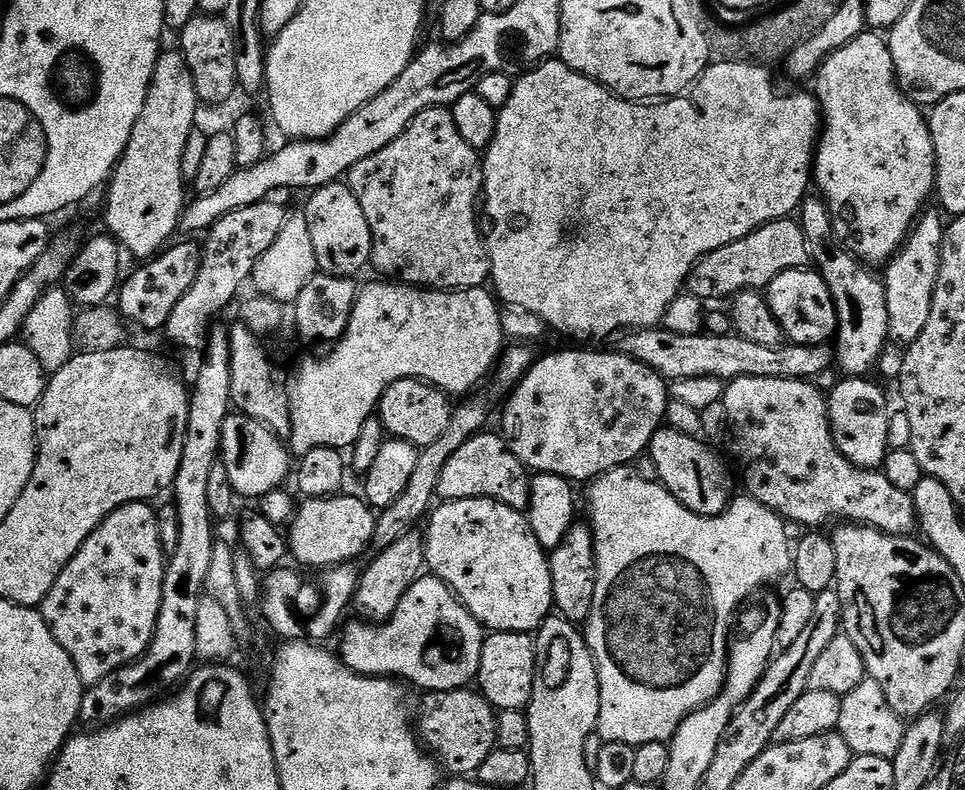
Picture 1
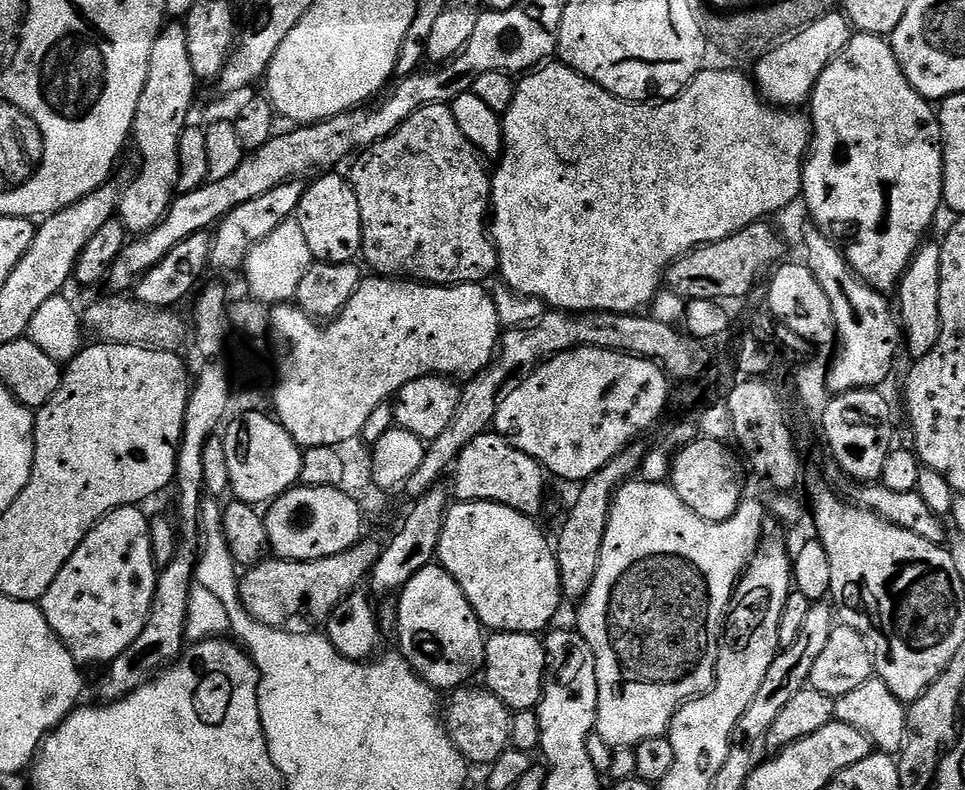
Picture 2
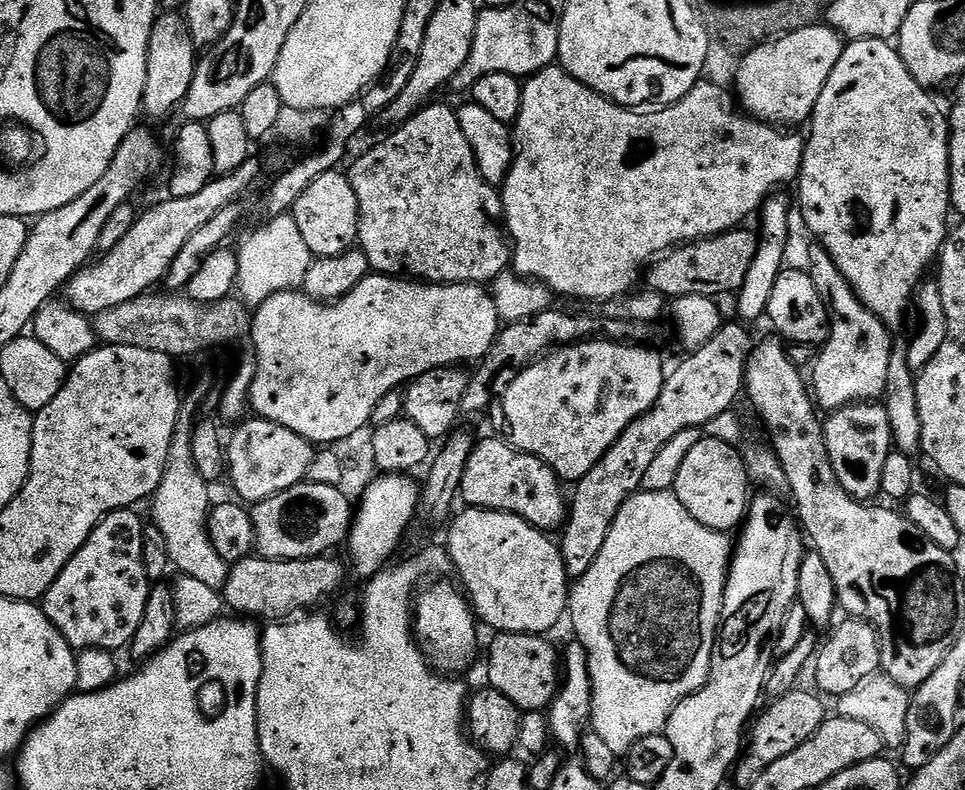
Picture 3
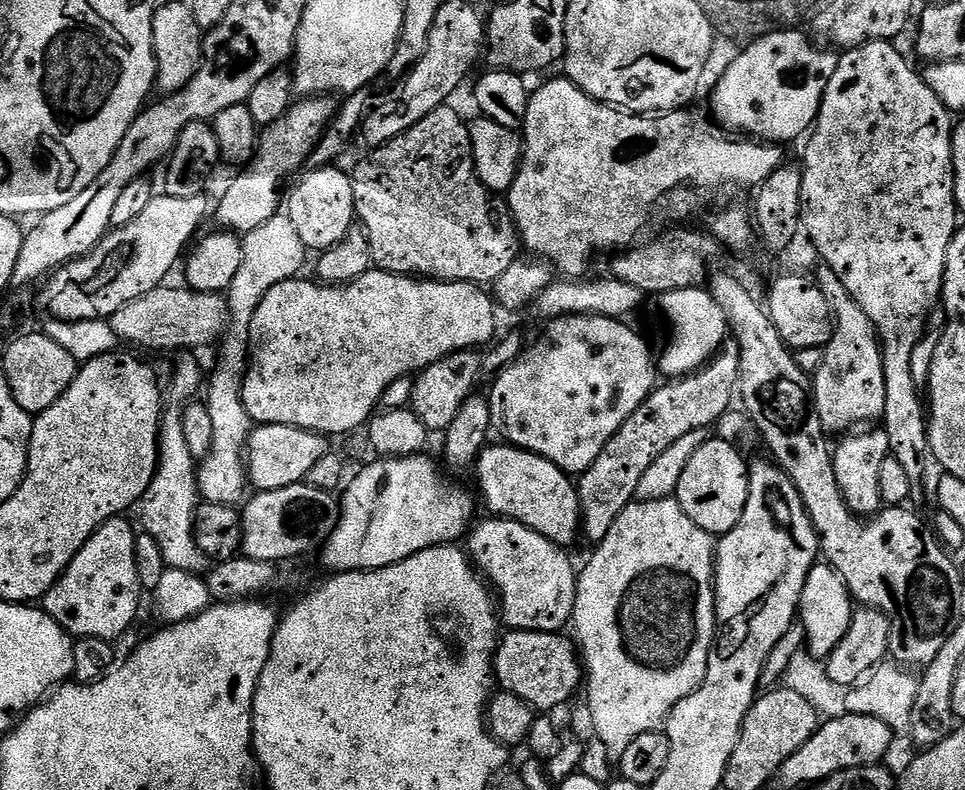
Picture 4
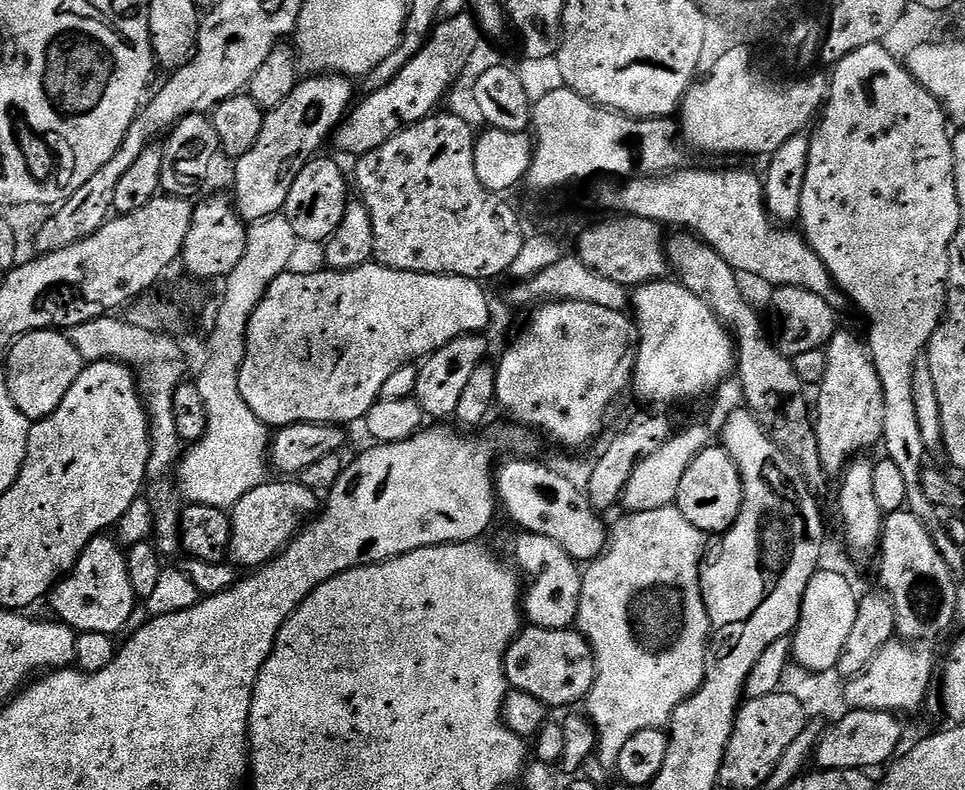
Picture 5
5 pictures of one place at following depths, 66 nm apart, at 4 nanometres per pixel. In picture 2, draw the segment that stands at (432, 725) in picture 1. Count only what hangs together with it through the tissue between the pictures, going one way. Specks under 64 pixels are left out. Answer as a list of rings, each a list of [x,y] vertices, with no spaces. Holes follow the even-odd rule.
[[[459,687],[447,697],[449,700],[446,700],[442,712],[442,723],[448,729],[448,737],[469,765],[491,766],[500,755],[509,751],[514,713],[504,705],[502,698],[498,698],[498,694],[489,692],[487,687],[472,687]]]

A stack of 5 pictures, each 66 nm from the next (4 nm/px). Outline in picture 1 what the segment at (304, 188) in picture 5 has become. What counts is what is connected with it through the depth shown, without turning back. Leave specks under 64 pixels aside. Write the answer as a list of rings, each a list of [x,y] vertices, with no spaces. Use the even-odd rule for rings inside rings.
[[[344,182],[327,184],[309,196],[312,197],[302,208],[302,215],[308,223],[310,242],[314,242],[317,269],[331,276],[359,277],[359,272],[369,267],[372,258],[372,235],[370,222],[366,222],[366,214],[362,214],[362,206],[358,206],[358,198],[354,198]]]

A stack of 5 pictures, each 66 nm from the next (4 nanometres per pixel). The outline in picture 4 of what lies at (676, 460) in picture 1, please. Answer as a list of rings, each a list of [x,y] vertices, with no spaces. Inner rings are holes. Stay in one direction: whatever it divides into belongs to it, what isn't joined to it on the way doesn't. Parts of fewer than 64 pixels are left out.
[[[710,438],[694,450],[694,458],[690,458],[686,470],[682,470],[682,478],[678,478],[675,500],[682,506],[686,518],[713,538],[734,530],[746,510],[750,466],[736,449],[735,443]]]

